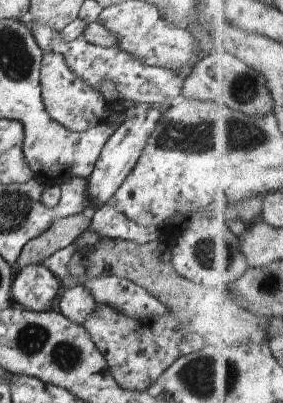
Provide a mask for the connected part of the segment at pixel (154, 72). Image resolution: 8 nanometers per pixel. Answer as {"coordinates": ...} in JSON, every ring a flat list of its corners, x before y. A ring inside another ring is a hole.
{"coordinates":[[30,16,19,17,23,23,32,31,34,40,44,52,55,52,61,54,69,69,82,79,90,88,99,90,105,82,114,84,123,101,136,104,163,104,170,105,180,98,184,80,175,71,159,66,148,66,135,60,129,52,119,50,117,46,101,47,86,42,81,35,73,41,64,42,60,32,56,32,47,26,37,26,31,22]]}

